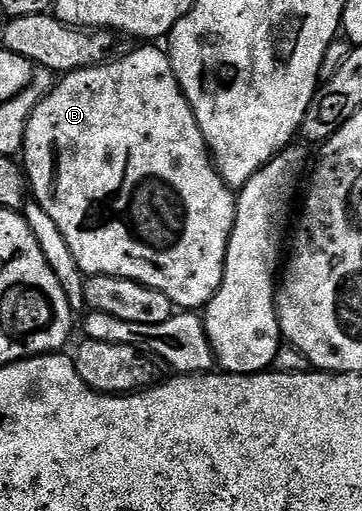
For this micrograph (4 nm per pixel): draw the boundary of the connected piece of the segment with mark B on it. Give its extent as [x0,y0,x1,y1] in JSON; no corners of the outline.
[21,46,236,310]

